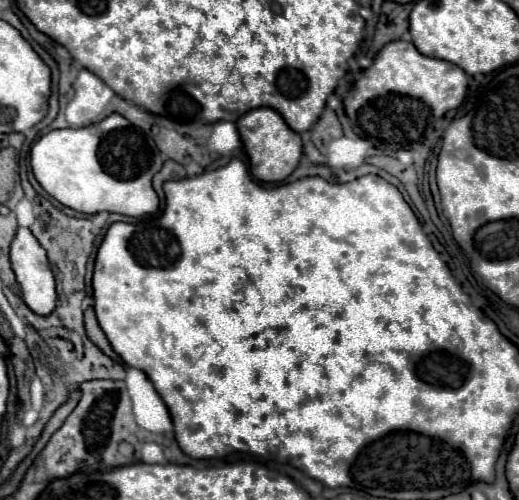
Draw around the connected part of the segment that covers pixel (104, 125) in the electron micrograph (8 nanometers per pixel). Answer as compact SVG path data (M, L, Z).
M112 113L104 121L88 127L58 129L42 135L30 151L30 165L42 189L74 211L86 215L108 211L108 213L120 213L128 217L144 217L144 215L156 215L160 207L160 199L152 187L152 177L162 169L164 163L160 157L162 155L156 143L150 137L146 137L142 129L134 127L122 115Z

